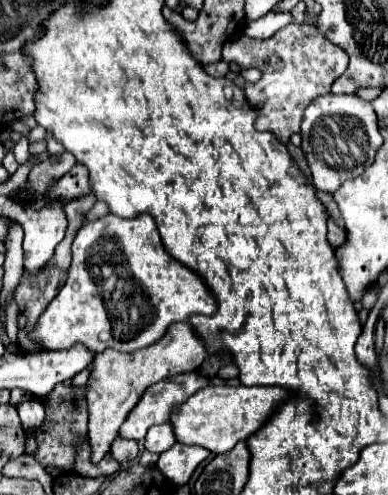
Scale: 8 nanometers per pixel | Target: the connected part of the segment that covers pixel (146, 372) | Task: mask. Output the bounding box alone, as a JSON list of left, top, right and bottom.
[87,323,207,463]

